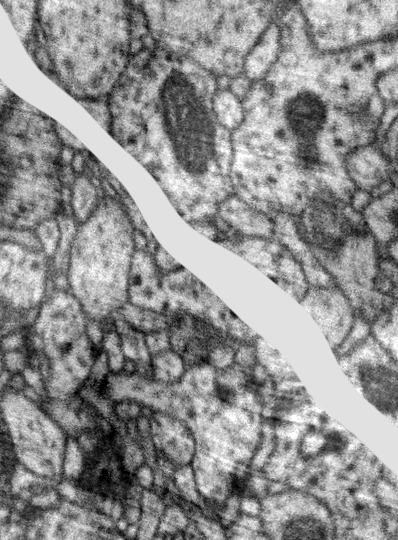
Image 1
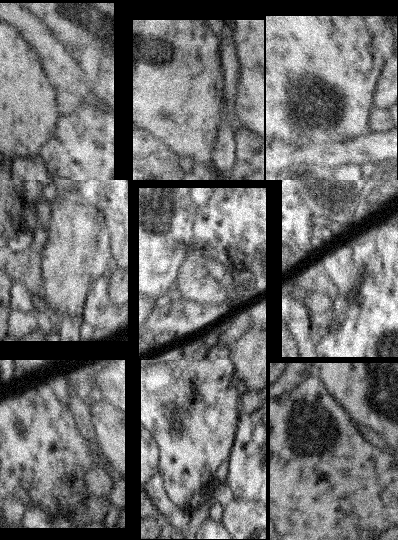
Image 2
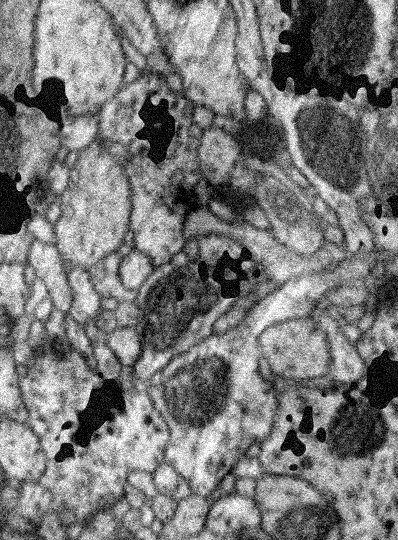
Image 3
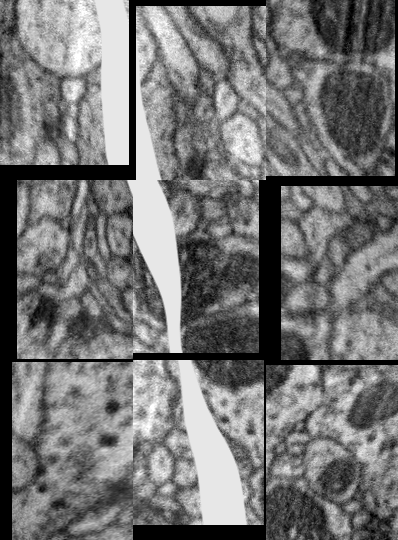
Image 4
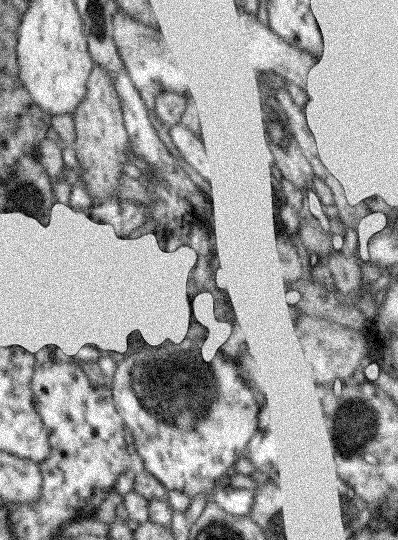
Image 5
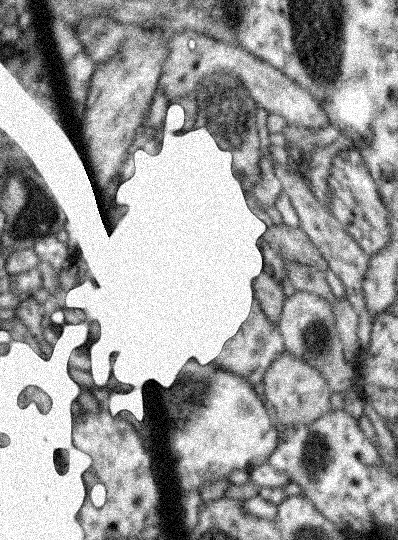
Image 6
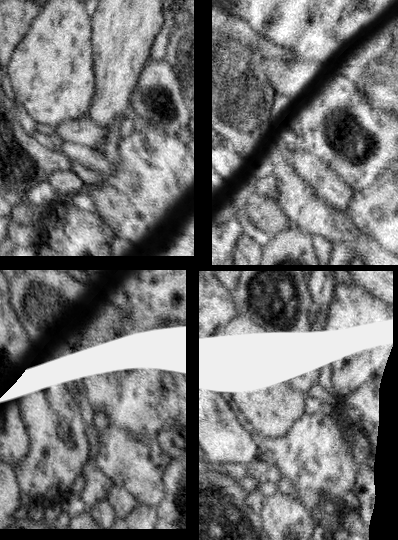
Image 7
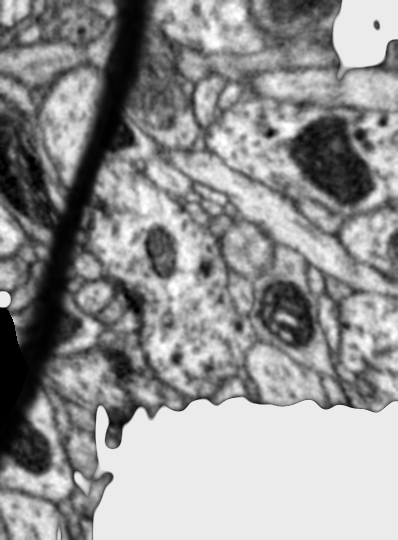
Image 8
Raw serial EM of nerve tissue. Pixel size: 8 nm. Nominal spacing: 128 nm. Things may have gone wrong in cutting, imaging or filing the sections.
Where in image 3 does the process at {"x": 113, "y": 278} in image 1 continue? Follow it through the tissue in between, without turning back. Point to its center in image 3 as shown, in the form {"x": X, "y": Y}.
{"x": 94, "y": 223}

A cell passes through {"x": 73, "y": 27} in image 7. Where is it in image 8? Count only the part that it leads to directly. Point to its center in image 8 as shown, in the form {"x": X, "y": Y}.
{"x": 82, "y": 131}

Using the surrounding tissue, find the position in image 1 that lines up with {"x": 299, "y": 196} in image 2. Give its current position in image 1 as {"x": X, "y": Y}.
{"x": 331, "y": 135}

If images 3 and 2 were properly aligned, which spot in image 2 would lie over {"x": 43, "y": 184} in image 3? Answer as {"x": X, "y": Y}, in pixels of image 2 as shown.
{"x": 22, "y": 206}

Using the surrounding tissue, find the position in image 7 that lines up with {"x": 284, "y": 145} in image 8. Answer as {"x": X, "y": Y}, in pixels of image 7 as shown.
{"x": 312, "y": 117}

